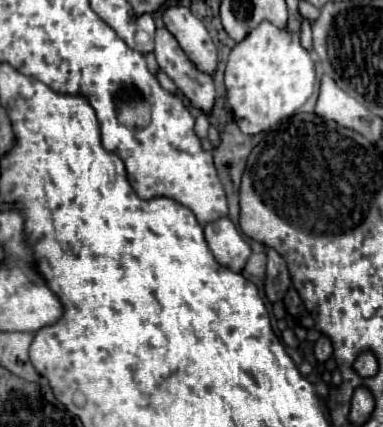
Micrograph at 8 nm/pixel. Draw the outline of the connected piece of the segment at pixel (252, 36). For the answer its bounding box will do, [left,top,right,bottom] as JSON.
[226,22,316,134]

